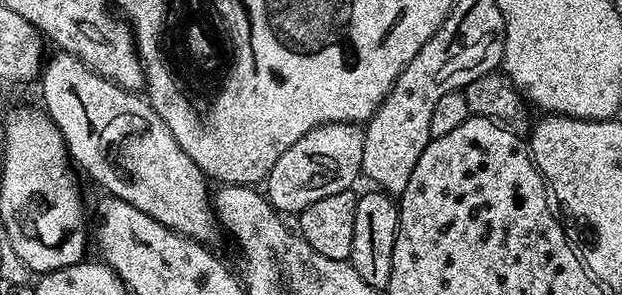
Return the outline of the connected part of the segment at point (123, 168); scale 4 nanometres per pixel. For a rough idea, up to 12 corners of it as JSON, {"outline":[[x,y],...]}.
{"outline":[[46,60],[74,166],[186,239],[221,235],[208,176],[142,94]]}

